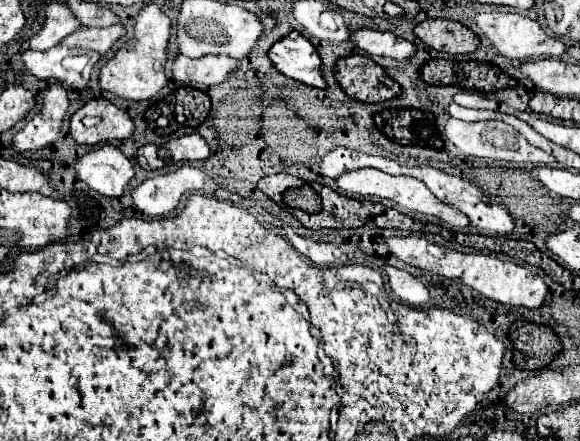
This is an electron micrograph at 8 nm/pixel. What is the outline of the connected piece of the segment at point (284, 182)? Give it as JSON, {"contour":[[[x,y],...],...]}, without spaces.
{"contour":[[[282,174],[282,176],[266,176],[266,178],[260,178],[258,188],[268,198],[272,198],[276,204],[280,204],[284,208],[286,206],[286,204],[282,204],[282,192],[284,192],[284,188],[292,188],[292,186],[300,186],[300,184],[302,184],[302,180]]]}

